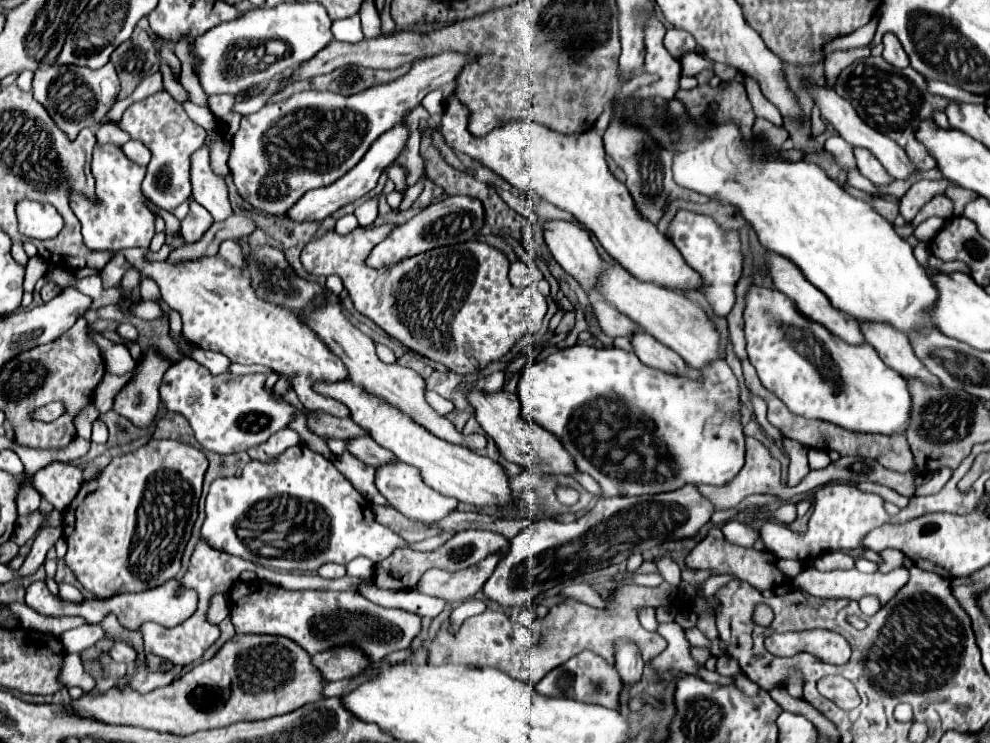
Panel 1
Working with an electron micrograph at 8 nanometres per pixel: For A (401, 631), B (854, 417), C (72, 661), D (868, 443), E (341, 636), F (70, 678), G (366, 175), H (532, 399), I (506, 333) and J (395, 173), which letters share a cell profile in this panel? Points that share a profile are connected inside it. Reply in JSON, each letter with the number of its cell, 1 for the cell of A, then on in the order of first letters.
{"A":1,"B":2,"C":3,"D":4,"E":1,"F":3,"G":5,"H":6,"I":7,"J":8}

